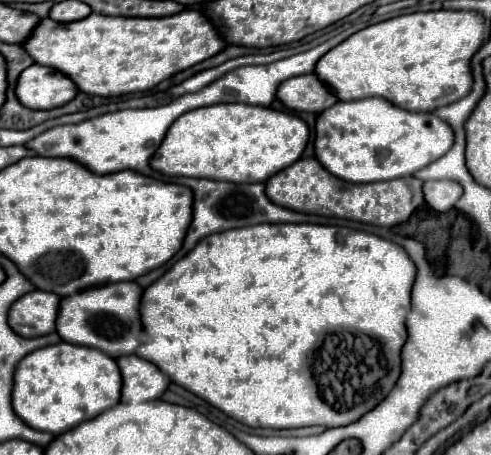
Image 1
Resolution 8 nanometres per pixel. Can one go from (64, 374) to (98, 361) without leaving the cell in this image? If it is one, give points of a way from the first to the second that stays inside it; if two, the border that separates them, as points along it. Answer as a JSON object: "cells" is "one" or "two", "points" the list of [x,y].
{"cells":"one","points":[[75,370]]}

